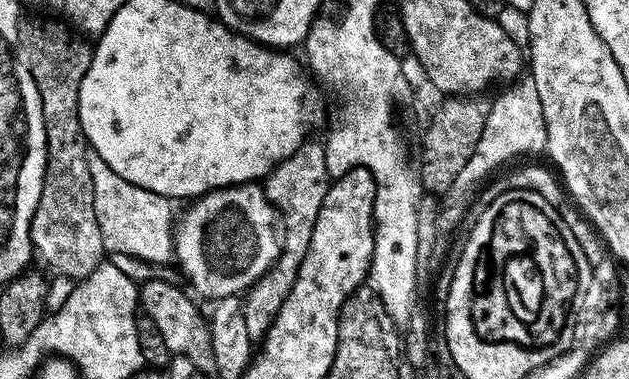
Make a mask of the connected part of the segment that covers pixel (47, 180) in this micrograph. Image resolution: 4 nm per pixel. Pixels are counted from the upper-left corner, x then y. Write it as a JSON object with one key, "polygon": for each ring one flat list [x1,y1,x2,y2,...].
{"polygon":[[23,17,18,24,18,57,26,65,28,72,32,72,36,92,40,92,40,108,44,116,46,133,44,188,40,192,40,204,36,204,36,212,30,221,30,243,34,246,35,255,39,259,42,257,54,269,52,271,55,275,81,280,88,277,104,260,102,233,94,207,92,176,88,172,86,163,88,143,78,115,78,93,80,84,90,67,92,46,91,43,81,42,86,40,79,37,65,21,57,21,53,22,50,18]]}

